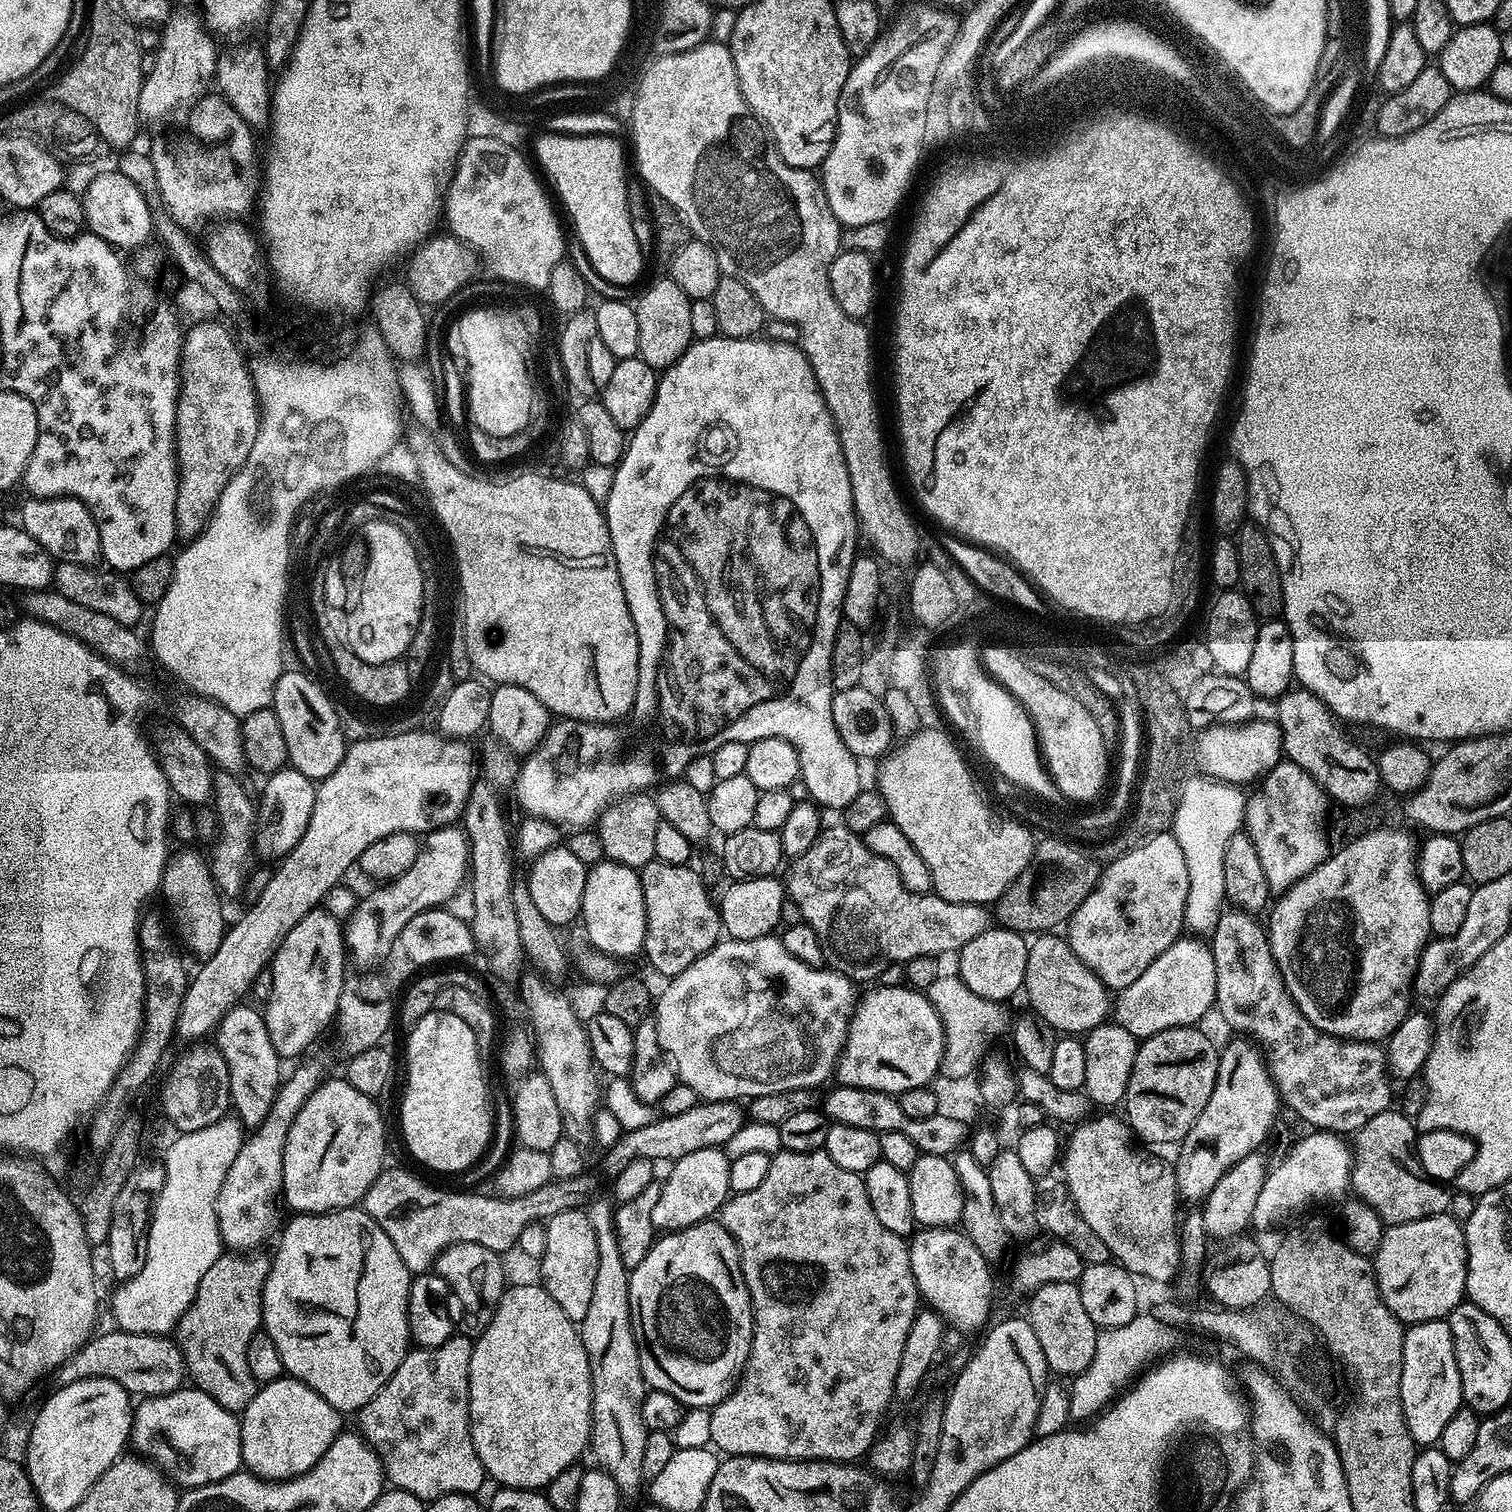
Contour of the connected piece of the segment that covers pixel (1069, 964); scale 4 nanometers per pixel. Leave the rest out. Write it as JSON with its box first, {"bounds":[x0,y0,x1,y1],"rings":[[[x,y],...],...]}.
{"bounds":[1023,930,1110,1034],"rings":[[[1049,930],[1043,934],[1031,937],[1026,958],[1026,978],[1024,979],[1023,995],[1028,995],[1032,1003],[1031,1011],[1044,1019],[1057,1033],[1060,1034],[1087,1034],[1099,1024],[1105,1023],[1110,1016],[1110,992],[1103,982],[1089,970],[1074,954],[1063,935]]]}

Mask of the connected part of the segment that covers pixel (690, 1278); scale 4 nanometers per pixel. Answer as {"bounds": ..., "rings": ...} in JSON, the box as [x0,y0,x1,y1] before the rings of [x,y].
{"bounds":[628,1218,752,1410],"rings":[[[716,1218],[699,1220],[694,1226],[682,1228],[679,1232],[668,1232],[661,1236],[664,1237],[661,1240],[659,1237],[653,1243],[652,1248],[646,1254],[646,1258],[642,1258],[642,1262],[638,1262],[638,1266],[631,1269],[628,1274],[632,1329],[636,1335],[636,1345],[640,1355],[644,1382],[651,1390],[662,1390],[666,1394],[674,1394],[674,1398],[678,1398],[678,1402],[689,1409],[705,1408],[705,1410],[711,1410],[722,1403],[728,1397],[728,1393],[732,1391],[733,1381],[743,1373],[744,1366],[748,1363],[748,1355],[752,1345],[752,1299],[750,1298],[750,1290],[746,1286],[746,1278],[742,1274],[740,1251],[734,1237],[725,1230],[724,1225]]]}

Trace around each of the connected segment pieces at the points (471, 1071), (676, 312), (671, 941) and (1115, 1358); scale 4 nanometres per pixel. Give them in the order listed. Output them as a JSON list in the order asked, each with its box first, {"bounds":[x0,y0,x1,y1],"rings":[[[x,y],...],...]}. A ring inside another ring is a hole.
[{"bounds":[400,1011,492,1172],"rings":[[[430,1011],[407,1033],[408,1036],[408,1085],[404,1088],[404,1101],[400,1104],[400,1128],[404,1131],[404,1144],[408,1152],[420,1164],[433,1168],[436,1172],[464,1172],[488,1148],[488,1139],[492,1136],[492,1104],[488,1101],[488,1084],[484,1081],[484,1068],[480,1065],[482,1054],[476,1045],[474,1030],[462,1022],[455,1014]]]},{"bounds":[634,278,694,370],"rings":[[[670,278],[656,280],[640,296],[640,301],[635,301],[634,307],[638,314],[638,346],[639,357],[645,360],[652,368],[663,370],[671,368],[682,358],[689,346],[694,343],[690,330],[690,306],[692,301]]]},{"bounds":[639,859,722,978],"rings":[[[655,859],[651,860],[646,867],[639,869],[639,874],[640,881],[642,882],[642,898],[644,899],[644,905],[646,906],[646,935],[644,935],[643,955],[645,957],[648,955],[648,960],[652,963],[653,970],[661,972],[661,974],[664,975],[664,978],[671,978],[678,974],[682,974],[682,970],[686,970],[686,966],[693,964],[702,954],[706,954],[712,947],[720,943],[722,939],[722,925],[717,905],[714,903],[713,897],[712,900],[708,897],[708,888],[704,885],[703,878],[688,864],[667,864],[666,862]]]},{"bounds":[1069,1312,1178,1422],"rings":[[[1142,1312],[1136,1315],[1133,1319],[1130,1320],[1124,1326],[1112,1327],[1112,1328],[1103,1328],[1101,1329],[1096,1336],[1095,1348],[1094,1348],[1094,1358],[1091,1359],[1091,1364],[1086,1368],[1085,1371],[1079,1373],[1079,1375],[1073,1377],[1071,1385],[1069,1385],[1069,1414],[1073,1421],[1084,1420],[1080,1422],[1086,1422],[1090,1419],[1093,1419],[1098,1413],[1102,1412],[1112,1401],[1115,1401],[1150,1365],[1153,1365],[1156,1361],[1159,1361],[1163,1356],[1169,1355],[1170,1350],[1174,1349],[1176,1346],[1176,1336],[1178,1336],[1177,1331],[1169,1327],[1168,1324],[1164,1324],[1156,1316],[1150,1312]]]}]

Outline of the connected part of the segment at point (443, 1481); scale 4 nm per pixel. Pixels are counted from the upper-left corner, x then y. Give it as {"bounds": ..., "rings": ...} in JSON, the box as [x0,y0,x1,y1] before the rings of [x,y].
{"bounds":[359,1334,486,1502],"rings":[[[454,1334],[440,1348],[416,1348],[409,1351],[394,1370],[394,1374],[362,1406],[359,1435],[369,1444],[382,1462],[387,1483],[393,1489],[409,1492],[419,1500],[431,1502],[440,1496],[476,1494],[486,1481],[486,1473],[472,1441],[472,1427],[468,1421],[468,1375],[472,1357],[473,1337]]]}

